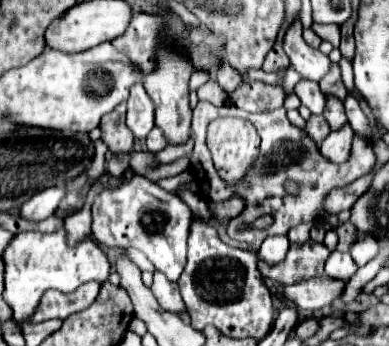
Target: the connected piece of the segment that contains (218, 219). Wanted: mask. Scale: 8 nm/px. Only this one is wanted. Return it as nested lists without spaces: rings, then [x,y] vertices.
[[[232,197],[232,199],[226,201],[226,203],[210,202],[209,208],[214,211],[214,219],[210,221],[210,225],[218,229],[218,235],[220,235],[220,239],[222,239],[224,243],[236,245],[236,247],[246,249],[246,251],[252,251],[252,253],[256,251],[256,249],[254,249],[252,245],[248,245],[248,243],[238,243],[238,241],[234,241],[234,239],[230,239],[228,233],[226,233],[228,223],[230,223],[234,217],[238,216],[245,208],[245,202],[242,201],[240,197]]]

